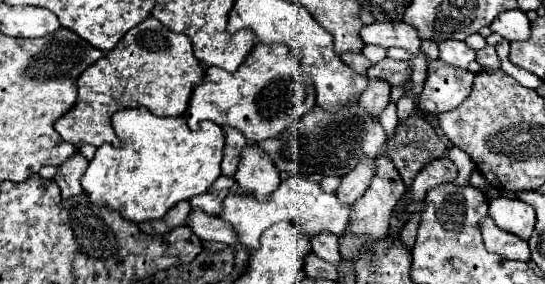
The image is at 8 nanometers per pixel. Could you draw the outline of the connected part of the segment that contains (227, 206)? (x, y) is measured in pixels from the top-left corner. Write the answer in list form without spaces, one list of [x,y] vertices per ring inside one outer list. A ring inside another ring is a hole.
[[[290,177],[288,181],[280,183],[280,187],[270,195],[270,201],[256,201],[250,195],[228,195],[222,203],[220,217],[234,225],[240,243],[250,249],[258,249],[260,235],[278,221],[294,221],[308,237],[314,237],[320,231],[330,231],[342,237],[350,225],[352,205],[338,201],[336,193],[326,193],[316,181],[304,177]]]

